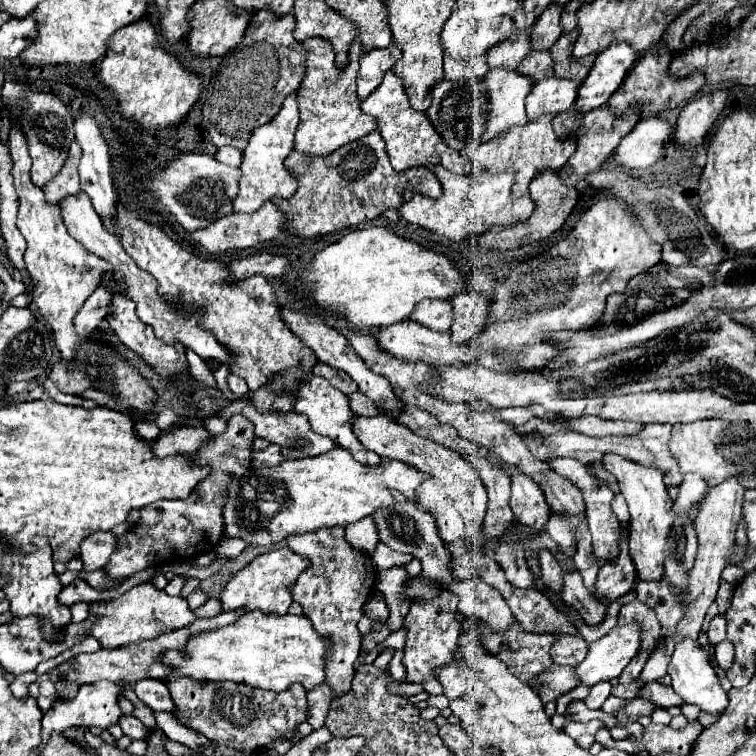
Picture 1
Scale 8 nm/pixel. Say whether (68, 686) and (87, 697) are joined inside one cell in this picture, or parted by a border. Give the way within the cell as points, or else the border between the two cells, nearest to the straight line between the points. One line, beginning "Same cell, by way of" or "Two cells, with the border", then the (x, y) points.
Two cells, with the border (43, 713), (51, 710), (57, 701), (73, 700), (77, 696), (78, 690), (87, 683), (96, 683), (98, 680), (122, 681)

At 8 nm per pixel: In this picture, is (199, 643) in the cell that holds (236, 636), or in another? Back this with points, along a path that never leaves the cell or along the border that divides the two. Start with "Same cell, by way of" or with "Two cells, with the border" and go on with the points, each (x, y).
Same cell, by way of (217, 637)

